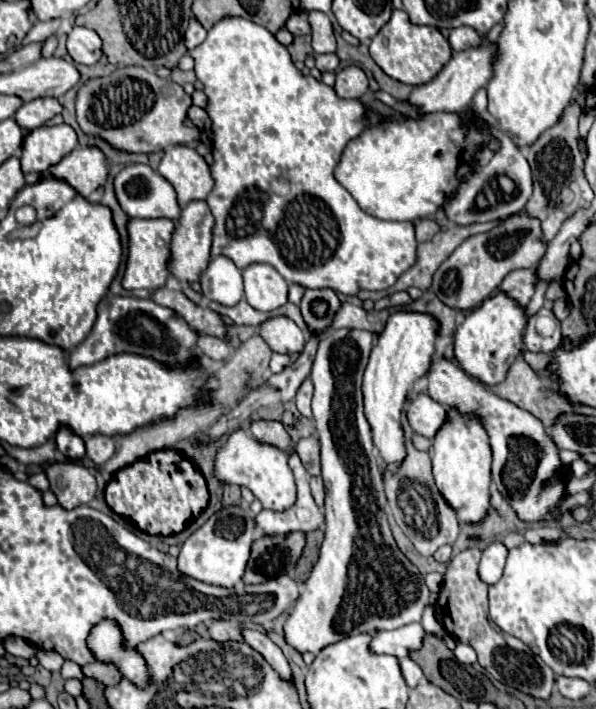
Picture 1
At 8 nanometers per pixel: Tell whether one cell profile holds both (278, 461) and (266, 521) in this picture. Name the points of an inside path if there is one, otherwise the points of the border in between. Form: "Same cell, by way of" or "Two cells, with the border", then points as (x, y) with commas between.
Two cells, with the border (264, 509), (273, 510), (276, 512), (285, 512), (288, 511), (296, 503), (297, 486), (294, 480), (292, 469), (289, 467), (288, 464), (288, 455)

